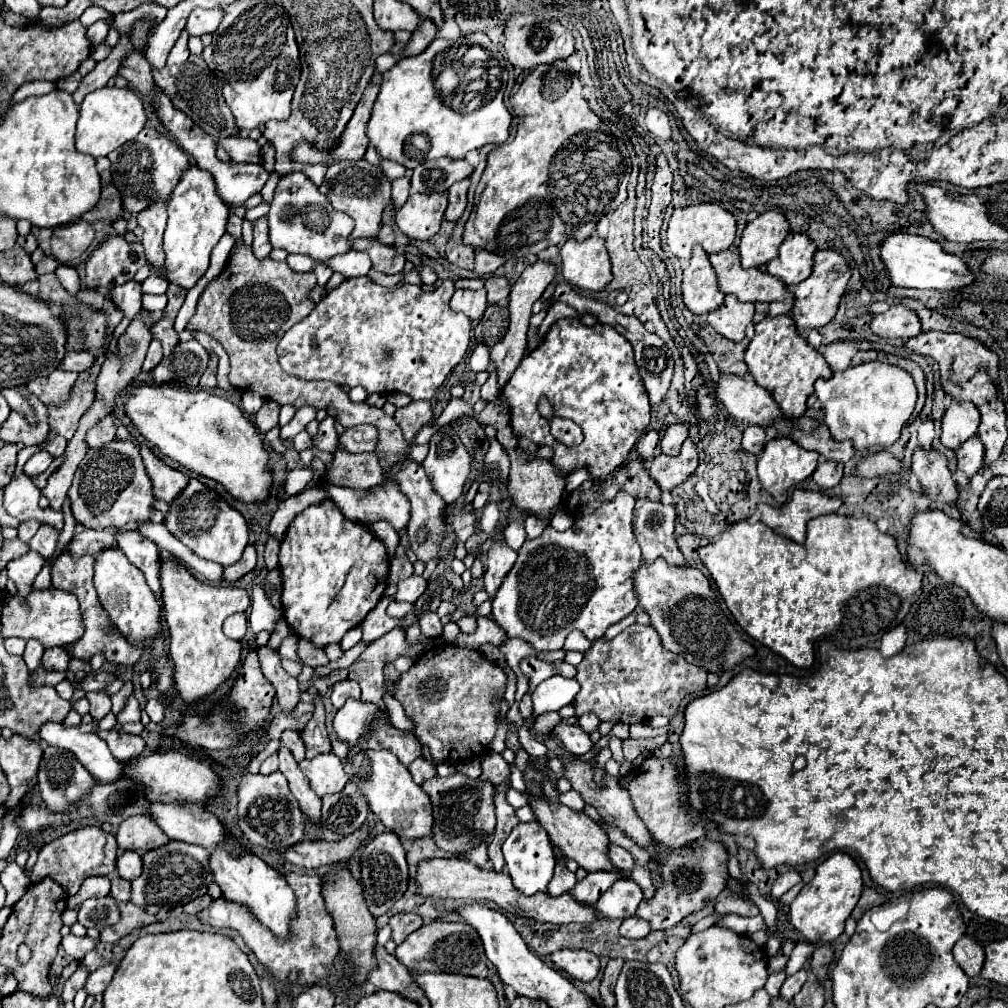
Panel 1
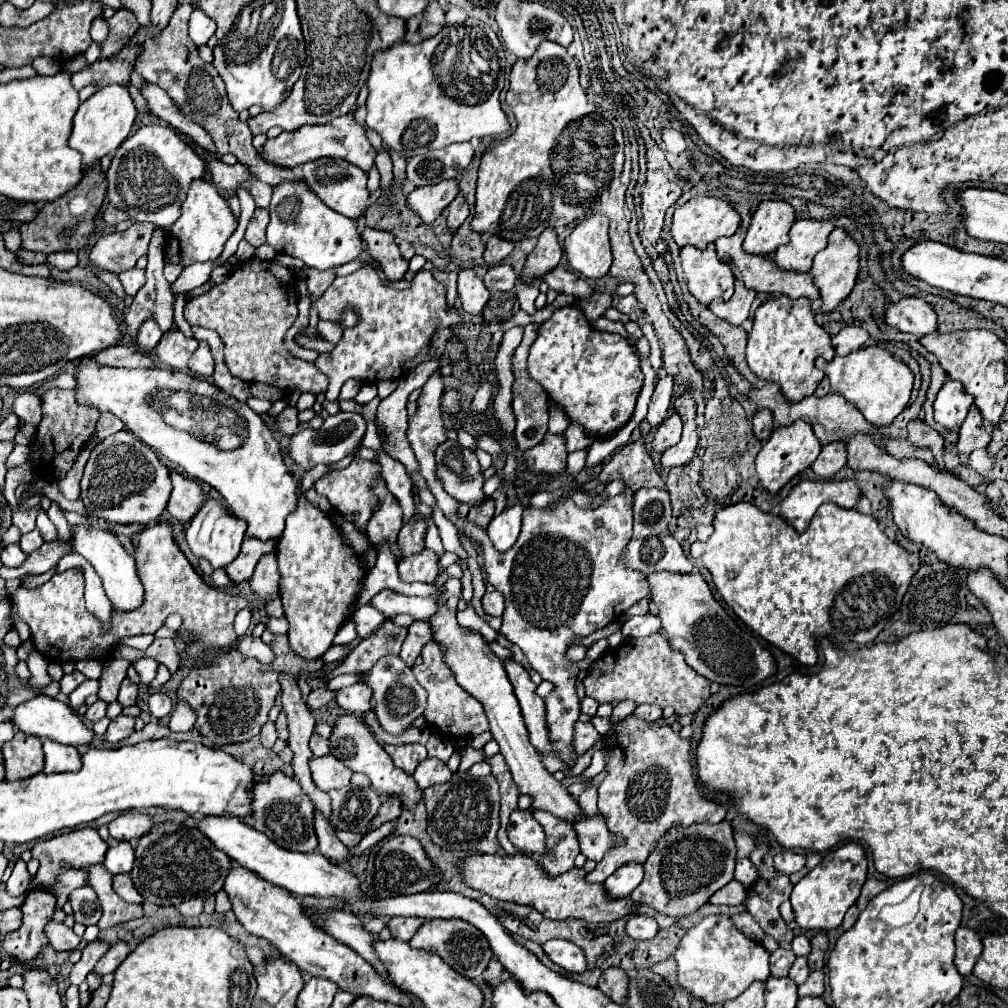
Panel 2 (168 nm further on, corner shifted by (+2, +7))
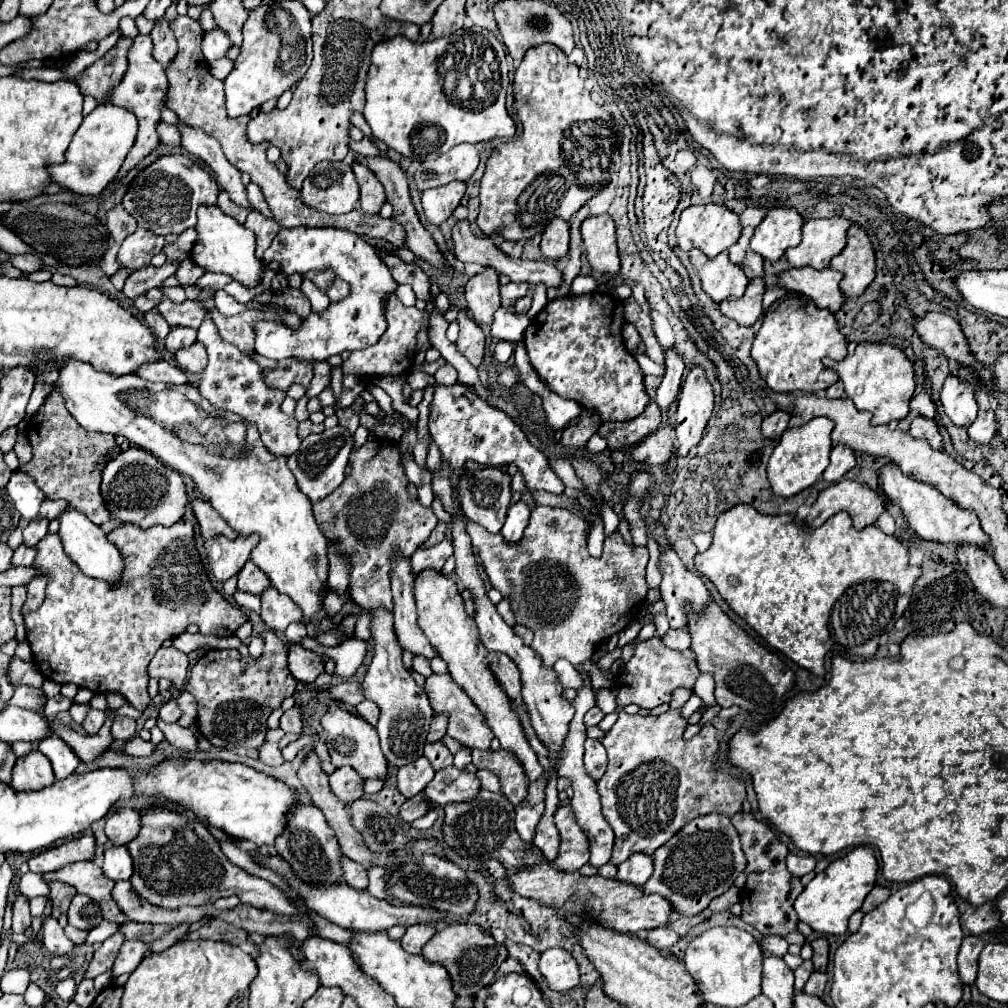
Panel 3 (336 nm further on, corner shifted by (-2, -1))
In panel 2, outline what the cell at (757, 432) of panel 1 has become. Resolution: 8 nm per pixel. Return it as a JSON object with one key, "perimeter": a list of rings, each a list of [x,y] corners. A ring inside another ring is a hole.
{"perimeter":[[[767,408],[757,410],[757,414],[753,416],[753,432],[755,432],[755,436],[757,436],[761,442],[765,442],[765,440],[769,440],[773,428],[775,428],[775,424],[773,424],[771,412],[767,412]]]}

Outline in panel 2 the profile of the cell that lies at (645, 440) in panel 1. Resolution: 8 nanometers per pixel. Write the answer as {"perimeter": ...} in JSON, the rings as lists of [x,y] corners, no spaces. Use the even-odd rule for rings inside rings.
{"perimeter":[[[663,376],[653,392],[653,398],[649,402],[649,412],[647,412],[647,420],[649,424],[655,428],[657,424],[661,424],[661,420],[667,414],[667,408],[671,404],[671,394],[673,394],[673,378],[671,376]]]}

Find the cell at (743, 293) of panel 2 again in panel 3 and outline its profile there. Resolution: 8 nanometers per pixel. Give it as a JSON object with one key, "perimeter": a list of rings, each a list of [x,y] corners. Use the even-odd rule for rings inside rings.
{"perimeter":[[[751,280],[745,294],[739,300],[723,300],[719,304],[721,314],[735,320],[739,326],[753,326],[761,316],[761,298],[765,292],[763,280]]]}

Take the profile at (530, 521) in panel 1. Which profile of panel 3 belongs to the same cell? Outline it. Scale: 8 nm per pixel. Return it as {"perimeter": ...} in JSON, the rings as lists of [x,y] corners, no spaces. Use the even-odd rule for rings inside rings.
{"perimeter":[[[593,434],[593,436],[589,438],[589,442],[587,442],[587,452],[589,452],[591,456],[601,454],[605,448],[607,448],[607,442],[605,442],[603,436],[599,436],[599,434]]]}

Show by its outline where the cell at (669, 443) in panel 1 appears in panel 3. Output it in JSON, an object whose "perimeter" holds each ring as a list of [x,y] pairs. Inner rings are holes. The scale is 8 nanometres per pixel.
{"perimeter":[[[663,426],[657,428],[651,436],[647,436],[641,444],[635,446],[631,452],[631,458],[635,462],[645,462],[645,464],[665,464],[671,458],[671,452],[675,452],[673,444],[673,426]]]}

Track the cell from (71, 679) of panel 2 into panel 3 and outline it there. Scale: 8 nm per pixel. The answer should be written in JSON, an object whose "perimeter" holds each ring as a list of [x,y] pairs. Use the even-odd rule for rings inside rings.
{"perimeter":[[[57,694],[57,696],[53,696],[53,698],[47,700],[47,704],[45,704],[45,708],[43,708],[43,714],[45,714],[47,718],[53,720],[53,718],[57,716],[57,712],[61,712],[61,710],[69,710],[71,704],[73,704],[71,698],[65,698],[65,696]]]}

